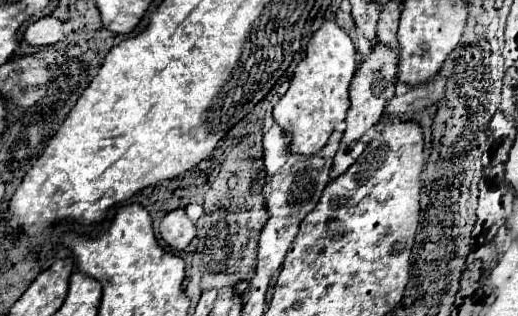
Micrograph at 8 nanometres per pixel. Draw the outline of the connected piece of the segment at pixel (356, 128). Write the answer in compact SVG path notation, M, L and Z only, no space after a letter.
M378 43L370 57L358 67L356 75L354 75L354 81L350 83L350 101L352 101L352 107L348 111L348 117L346 117L346 131L344 131L344 137L342 137L342 149L348 151L352 149L352 143L358 141L370 127L374 127L380 117L382 117L382 111L384 111L384 105L390 97L394 97L394 75L398 71L396 67L396 61L398 61L398 51L392 51L390 47Z

